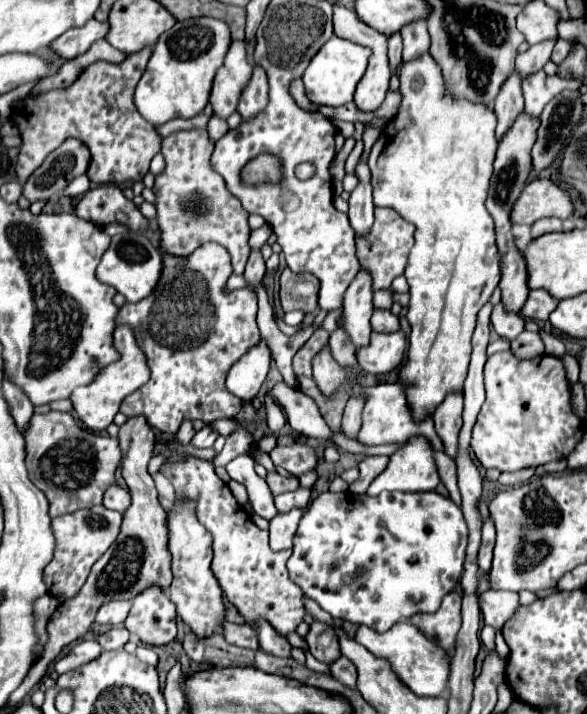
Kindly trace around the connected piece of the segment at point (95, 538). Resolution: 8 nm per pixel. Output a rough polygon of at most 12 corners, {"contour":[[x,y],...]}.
{"contour":[[93,506],[53,518],[57,548],[45,568],[65,602],[115,542],[121,514]]}

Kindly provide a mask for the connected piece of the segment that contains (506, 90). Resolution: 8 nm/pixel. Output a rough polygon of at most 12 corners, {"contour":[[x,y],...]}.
{"contour":[[513,72],[497,100],[497,138],[523,110],[521,78]]}

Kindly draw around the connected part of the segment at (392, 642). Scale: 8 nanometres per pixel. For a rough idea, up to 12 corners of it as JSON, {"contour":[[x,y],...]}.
{"contour":[[405,620],[355,640],[417,696],[447,692],[451,658]]}

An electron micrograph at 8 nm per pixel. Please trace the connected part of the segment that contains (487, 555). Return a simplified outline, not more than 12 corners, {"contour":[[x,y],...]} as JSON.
{"contour":[[491,520],[483,524],[483,540],[477,556],[479,570],[491,570],[495,526]]}

